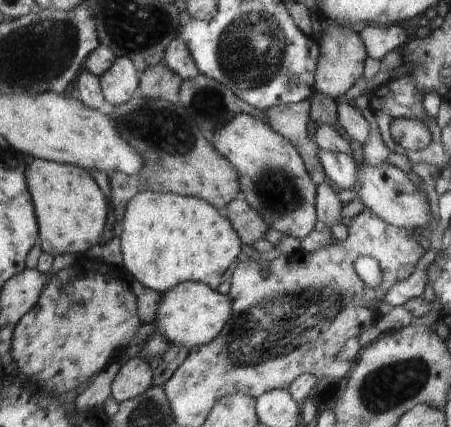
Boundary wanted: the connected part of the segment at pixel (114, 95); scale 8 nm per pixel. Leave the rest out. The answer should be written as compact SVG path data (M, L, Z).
M116 57L109 69L99 77L105 102L112 106L122 105L140 88L140 72L126 57Z

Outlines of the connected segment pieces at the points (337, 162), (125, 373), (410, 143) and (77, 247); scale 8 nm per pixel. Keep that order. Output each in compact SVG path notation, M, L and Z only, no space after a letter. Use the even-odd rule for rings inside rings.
M319 148L317 157L328 182L338 191L356 186L358 168L352 153L335 153Z
M133 357L121 367L111 384L111 396L121 403L138 397L152 384L152 370L146 361Z
M400 117L391 123L393 138L406 151L424 150L431 139L430 131L418 119Z
M34 160L26 170L26 182L30 182L30 194L34 194L34 206L38 206L38 222L42 222L42 250L54 258L58 254L84 252L100 243L106 224L106 198L92 180L90 172L77 166L47 160Z

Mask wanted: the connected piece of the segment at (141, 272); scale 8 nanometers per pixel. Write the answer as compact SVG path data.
M142 191L126 205L122 226L120 239L123 265L133 280L138 280L142 286L152 288L161 295L182 281L206 283L216 290L222 284L228 266L240 256L242 250L241 238L232 222L217 207L198 197Z

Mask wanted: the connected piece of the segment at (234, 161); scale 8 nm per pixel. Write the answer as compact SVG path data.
M236 113L216 129L210 143L236 168L237 174L240 175L240 192L245 194L249 205L262 215L268 228L274 228L300 241L314 230L317 220L317 185L312 181L300 153L289 139L271 128L266 120L260 120L248 113Z

